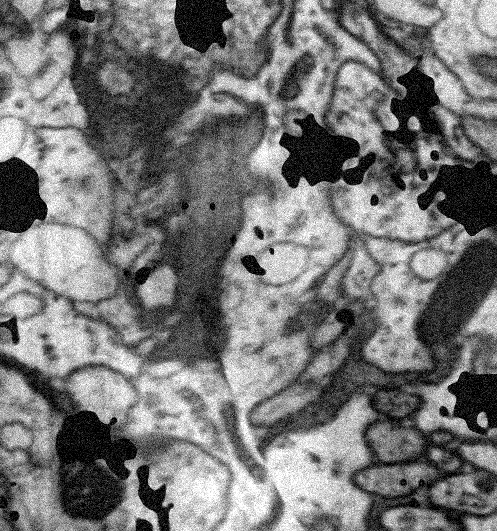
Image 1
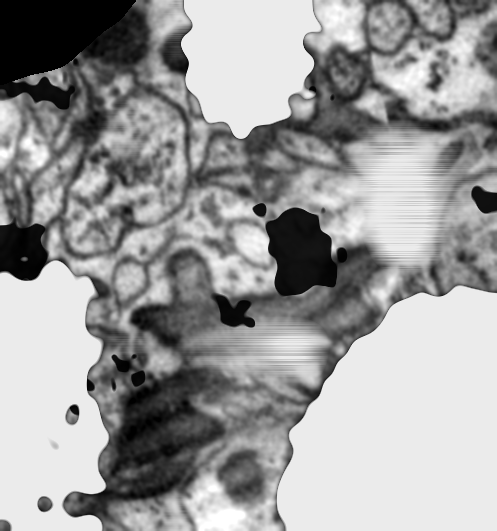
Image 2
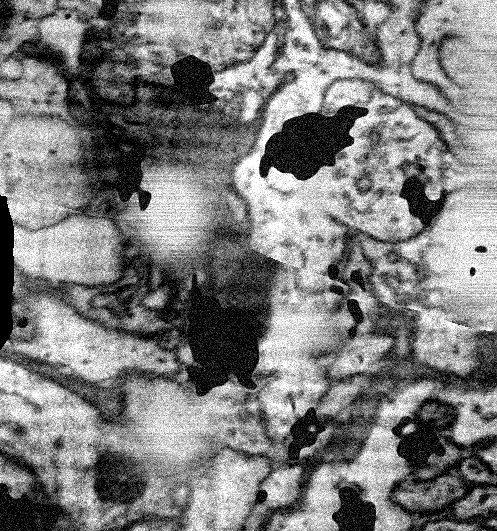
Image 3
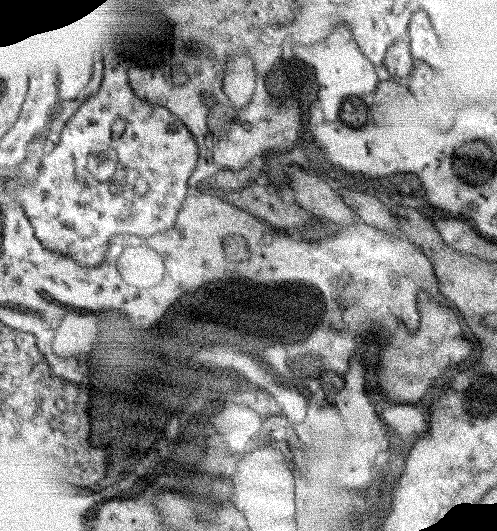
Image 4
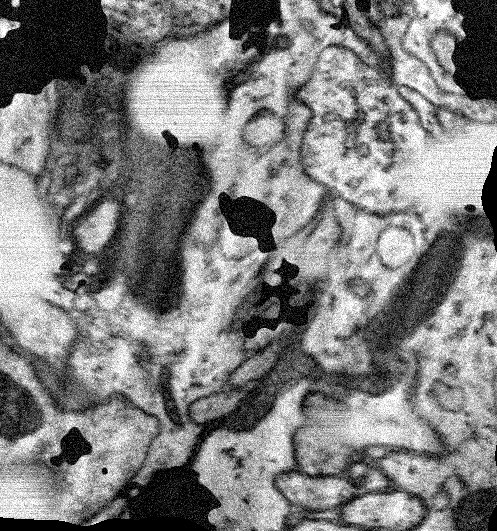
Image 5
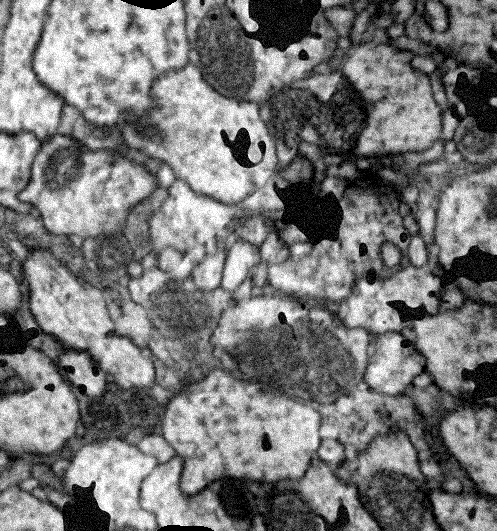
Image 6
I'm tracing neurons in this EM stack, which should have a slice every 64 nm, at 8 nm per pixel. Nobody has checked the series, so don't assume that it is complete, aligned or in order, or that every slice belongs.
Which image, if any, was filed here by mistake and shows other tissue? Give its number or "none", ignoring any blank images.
6

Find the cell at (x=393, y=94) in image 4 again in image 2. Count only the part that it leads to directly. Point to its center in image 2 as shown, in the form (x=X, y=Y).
(x=388, y=23)

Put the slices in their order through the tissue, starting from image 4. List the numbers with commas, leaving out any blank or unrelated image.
4, 3, 5, 1, 2

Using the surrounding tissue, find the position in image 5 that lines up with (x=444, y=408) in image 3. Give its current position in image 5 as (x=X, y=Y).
(x=326, y=403)

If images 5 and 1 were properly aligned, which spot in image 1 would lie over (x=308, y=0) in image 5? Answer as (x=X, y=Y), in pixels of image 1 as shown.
(x=321, y=11)

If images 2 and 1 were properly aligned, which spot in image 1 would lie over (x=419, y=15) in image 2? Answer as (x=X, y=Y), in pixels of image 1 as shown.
(x=395, y=469)

